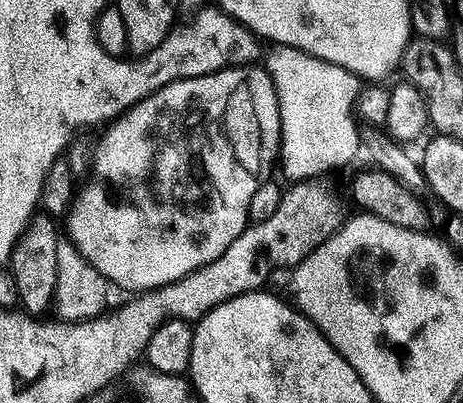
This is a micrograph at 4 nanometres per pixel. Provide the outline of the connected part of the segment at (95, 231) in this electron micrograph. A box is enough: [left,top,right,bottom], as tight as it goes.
[64,67,282,291]

